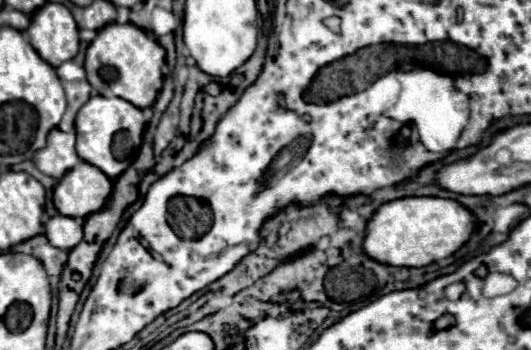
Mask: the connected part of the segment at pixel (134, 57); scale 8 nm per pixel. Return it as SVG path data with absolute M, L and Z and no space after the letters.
M110 22L108 26L104 26L104 30L98 30L98 36L90 42L84 60L88 80L100 78L105 85L106 93L110 92L111 96L124 98L132 102L136 108L148 108L154 104L163 85L162 66L164 48L132 22Z

